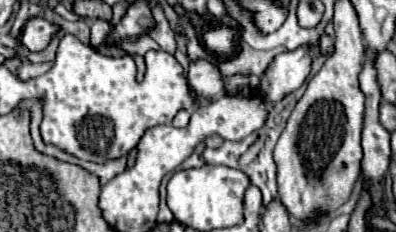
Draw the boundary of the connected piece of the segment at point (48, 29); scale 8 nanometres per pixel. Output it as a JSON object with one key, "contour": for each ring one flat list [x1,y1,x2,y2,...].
{"contour":[[30,17,20,33,20,43,28,49,28,51,42,51,48,43,50,37,58,31,56,25,52,25,48,19,44,17]]}

